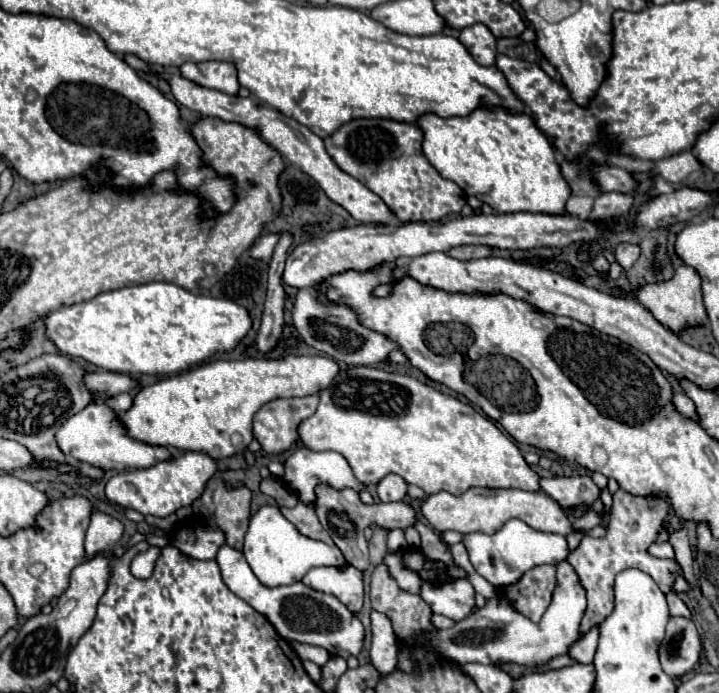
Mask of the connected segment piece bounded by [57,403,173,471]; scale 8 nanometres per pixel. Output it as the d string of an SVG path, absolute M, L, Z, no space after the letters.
M91 403L81 413L69 417L57 433L57 443L69 459L89 463L89 465L105 469L105 471L109 471L109 469L115 469L115 471L147 469L147 467L153 467L155 463L173 459L167 447L149 445L149 443L129 437L127 427L119 419L119 413L115 413L105 403Z

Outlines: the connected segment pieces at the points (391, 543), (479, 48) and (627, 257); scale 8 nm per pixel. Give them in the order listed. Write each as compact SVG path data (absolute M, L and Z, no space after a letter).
M391 529L389 531L389 539L387 539L387 547L393 553L403 553L407 551L407 541L405 541L405 531L403 529Z
M481 23L465 27L461 31L461 35L459 35L459 41L463 43L463 47L467 47L467 51L471 53L471 57L479 65L483 65L483 67L495 65L497 39L491 35L491 31L487 27L483 27Z
M619 243L617 249L615 249L615 257L617 257L619 265L621 265L625 271L637 261L639 253L641 253L639 245L633 245L633 243Z

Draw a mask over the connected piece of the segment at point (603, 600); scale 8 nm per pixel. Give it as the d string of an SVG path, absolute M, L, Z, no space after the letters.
M617 491L613 495L613 507L611 507L611 523L607 527L607 535L601 539L593 539L585 535L575 551L567 557L567 561L573 565L577 571L583 587L587 589L587 611L581 621L581 631L587 633L593 625L603 623L607 615L613 611L613 579L619 571L635 567L651 575L651 579L659 585L663 593L669 593L673 589L673 579L675 575L681 573L681 567L675 559L657 559L647 553L647 547L655 541L655 537L661 531L663 519L667 515L669 507L663 499L657 497L635 497L625 491Z

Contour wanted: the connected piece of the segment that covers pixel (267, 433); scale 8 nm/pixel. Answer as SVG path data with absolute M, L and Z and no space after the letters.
M309 395L309 397L275 399L275 401L263 405L253 419L253 435L259 439L263 451L269 451L271 455L275 455L277 451L281 451L281 453L287 451L297 441L297 425L315 413L317 403L319 403L319 395Z

